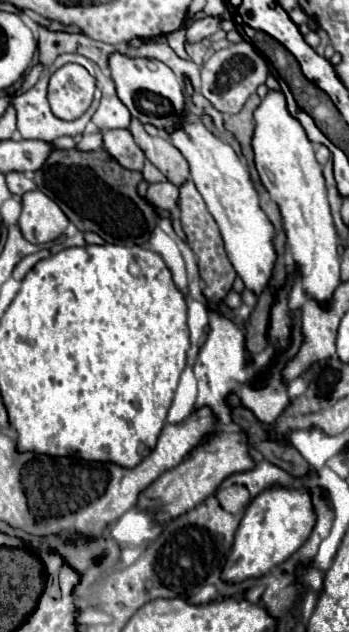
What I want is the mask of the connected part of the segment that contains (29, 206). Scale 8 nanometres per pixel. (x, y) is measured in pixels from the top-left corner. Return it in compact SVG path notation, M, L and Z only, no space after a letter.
M35 190L23 196L19 228L31 244L45 244L57 240L65 232L67 224L67 216L49 196L35 196Z

